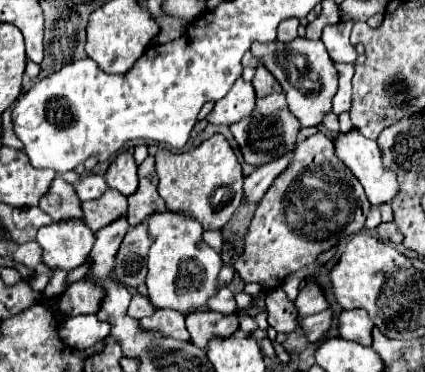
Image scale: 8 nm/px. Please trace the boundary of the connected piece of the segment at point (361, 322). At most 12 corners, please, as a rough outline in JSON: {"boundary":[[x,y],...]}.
{"boundary":[[364,309],[340,313],[340,335],[372,345],[374,321]]}

